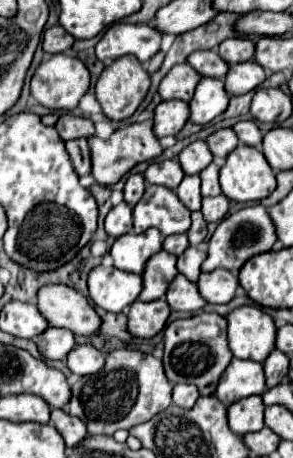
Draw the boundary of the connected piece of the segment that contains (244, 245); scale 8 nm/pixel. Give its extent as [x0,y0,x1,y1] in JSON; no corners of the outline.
[201,204,277,272]

